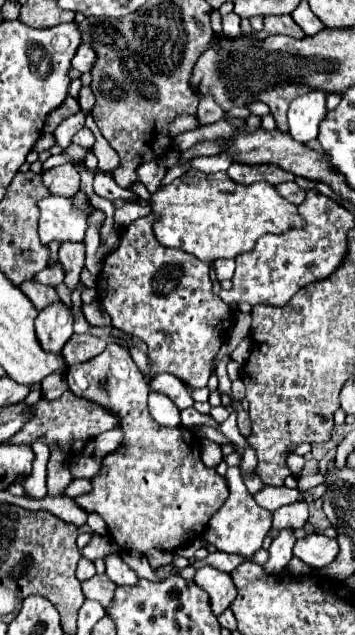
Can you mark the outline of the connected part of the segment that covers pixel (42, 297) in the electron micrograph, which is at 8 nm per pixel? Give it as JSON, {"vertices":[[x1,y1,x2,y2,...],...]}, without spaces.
{"vertices":[[26,281,26,283,20,285,20,289,22,289,24,295,28,295,28,299,32,301,32,305,36,307,36,311,44,309,50,303,60,301,56,289,50,287,50,285,40,285,40,283,34,283,34,281]]}

